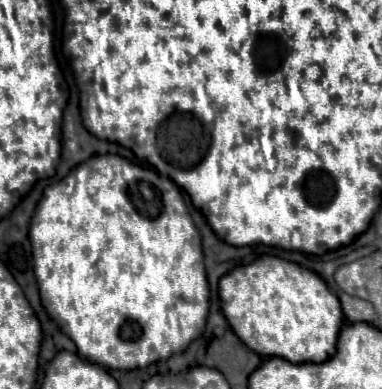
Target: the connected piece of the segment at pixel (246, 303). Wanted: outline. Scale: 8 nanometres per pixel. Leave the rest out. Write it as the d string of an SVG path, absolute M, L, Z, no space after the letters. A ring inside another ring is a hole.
M262 256L220 278L220 302L236 336L260 356L278 356L294 364L322 362L334 356L334 344L344 324L340 300L308 268L276 256Z

